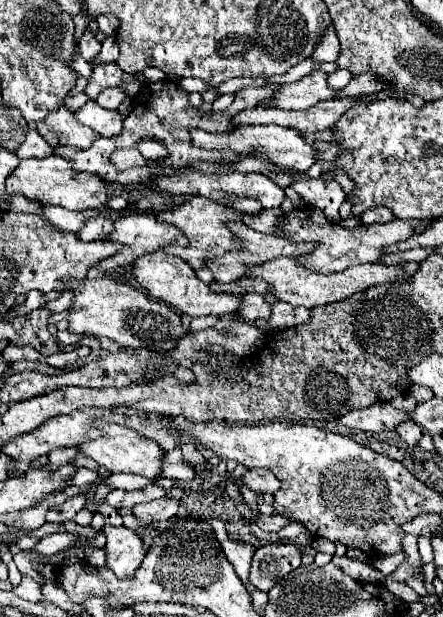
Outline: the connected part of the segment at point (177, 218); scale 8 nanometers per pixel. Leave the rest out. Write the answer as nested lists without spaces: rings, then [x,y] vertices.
[[[194,196],[186,204],[174,206],[170,210],[160,210],[158,212],[158,220],[168,222],[168,224],[174,224],[186,236],[186,240],[188,240],[188,246],[186,248],[184,246],[166,246],[162,250],[168,252],[168,254],[172,254],[172,256],[178,256],[186,264],[190,264],[194,270],[200,270],[204,266],[206,258],[220,256],[226,250],[234,250],[234,246],[238,246],[234,242],[234,236],[230,234],[226,222],[230,222],[230,220],[232,222],[240,222],[242,220],[242,212],[236,212],[236,210],[230,210],[228,206],[224,206],[224,204],[218,204],[218,202],[212,202],[212,200]]]

